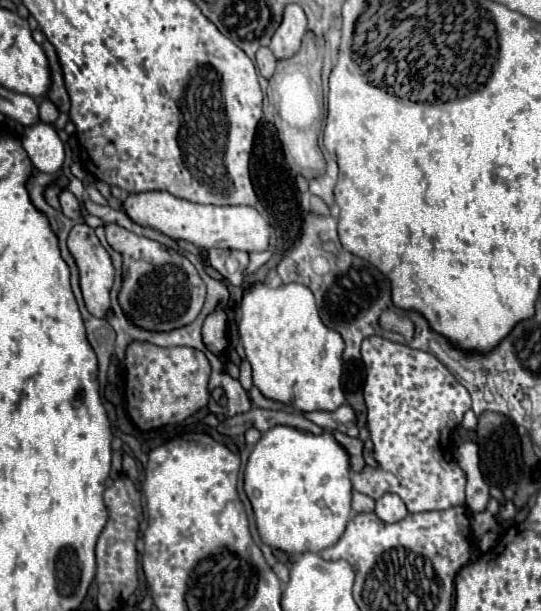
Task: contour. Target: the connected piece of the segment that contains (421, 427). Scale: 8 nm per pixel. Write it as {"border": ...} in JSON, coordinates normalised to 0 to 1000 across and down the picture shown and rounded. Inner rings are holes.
{"border":[[[684,550],[669,560],[669,589],[677,596],[673,655],[680,664],[680,704],[691,723],[691,750],[702,763],[677,763],[665,776],[654,776],[654,802],[691,818],[710,812],[713,805],[728,805],[747,818],[754,838],[791,838],[854,828],[861,818],[861,776],[835,750],[832,707],[835,700],[850,697],[858,678],[872,668],[865,638],[835,615],[835,609],[806,583],[721,560],[706,550]]]}

